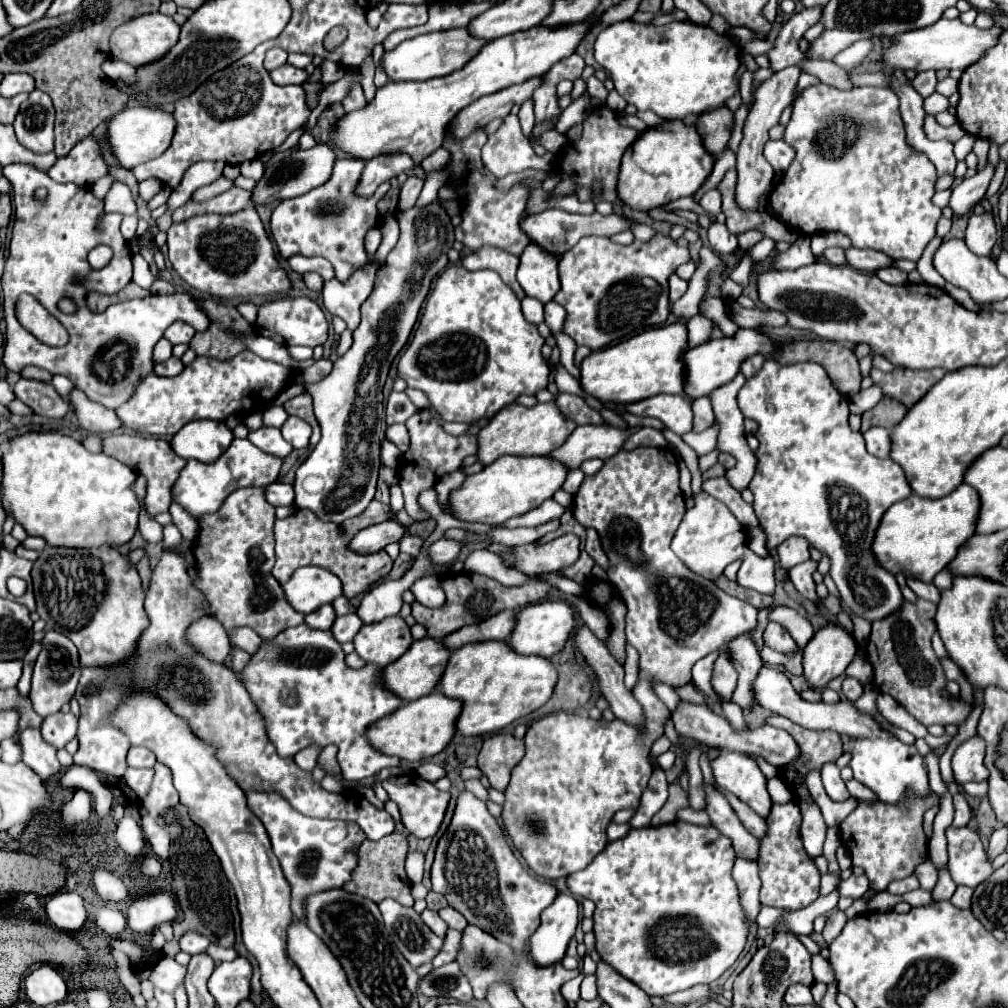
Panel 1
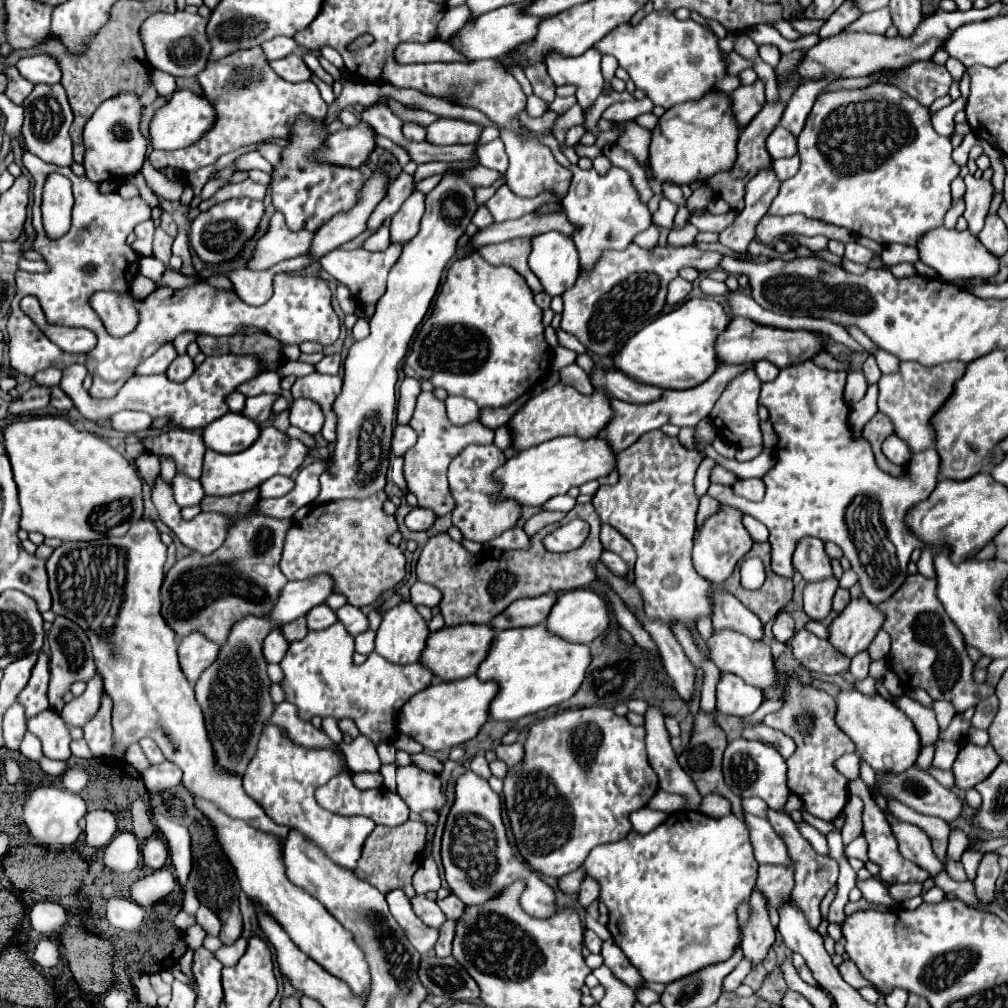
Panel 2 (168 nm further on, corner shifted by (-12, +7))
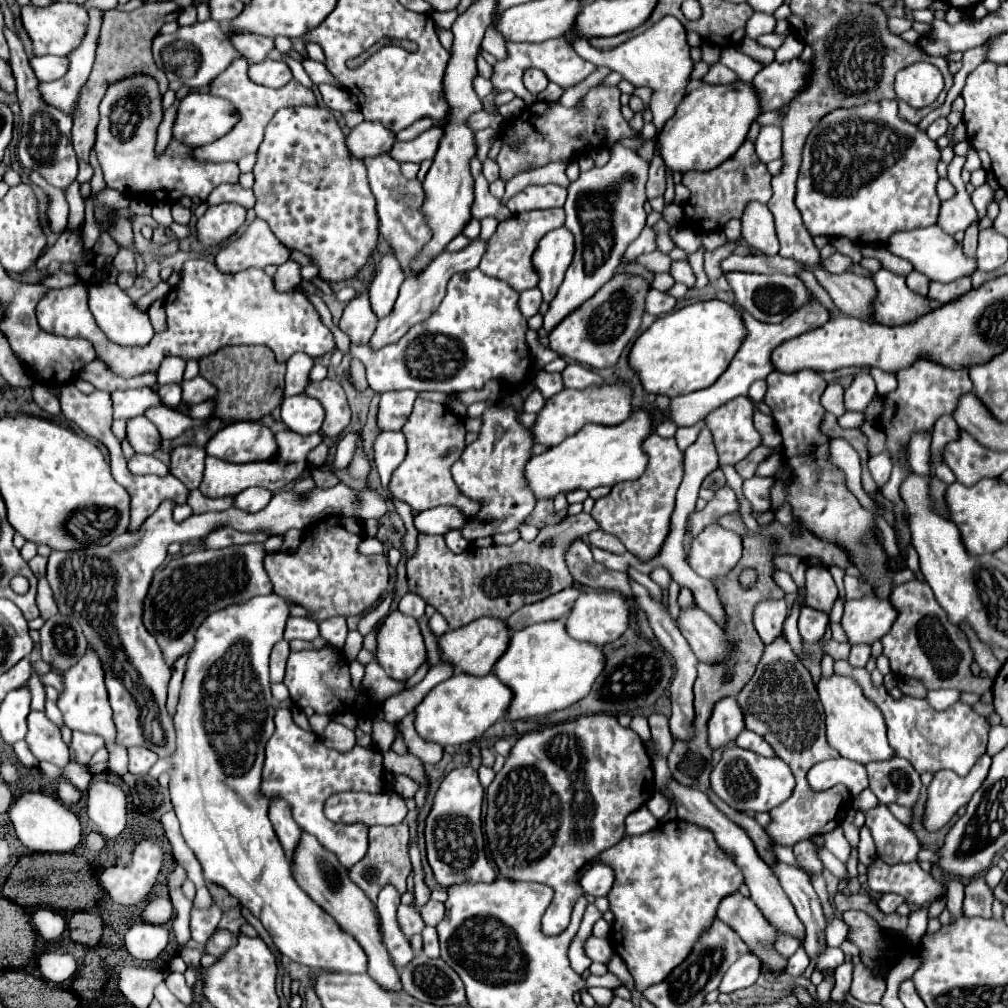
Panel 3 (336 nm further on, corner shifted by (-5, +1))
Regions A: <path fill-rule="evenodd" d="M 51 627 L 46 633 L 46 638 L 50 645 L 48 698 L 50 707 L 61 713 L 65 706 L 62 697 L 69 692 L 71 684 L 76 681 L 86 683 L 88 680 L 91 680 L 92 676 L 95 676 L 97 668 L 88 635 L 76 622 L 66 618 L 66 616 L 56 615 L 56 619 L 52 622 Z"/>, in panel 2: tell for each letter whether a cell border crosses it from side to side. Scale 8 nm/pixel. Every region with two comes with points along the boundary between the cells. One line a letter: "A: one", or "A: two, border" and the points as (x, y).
A: one

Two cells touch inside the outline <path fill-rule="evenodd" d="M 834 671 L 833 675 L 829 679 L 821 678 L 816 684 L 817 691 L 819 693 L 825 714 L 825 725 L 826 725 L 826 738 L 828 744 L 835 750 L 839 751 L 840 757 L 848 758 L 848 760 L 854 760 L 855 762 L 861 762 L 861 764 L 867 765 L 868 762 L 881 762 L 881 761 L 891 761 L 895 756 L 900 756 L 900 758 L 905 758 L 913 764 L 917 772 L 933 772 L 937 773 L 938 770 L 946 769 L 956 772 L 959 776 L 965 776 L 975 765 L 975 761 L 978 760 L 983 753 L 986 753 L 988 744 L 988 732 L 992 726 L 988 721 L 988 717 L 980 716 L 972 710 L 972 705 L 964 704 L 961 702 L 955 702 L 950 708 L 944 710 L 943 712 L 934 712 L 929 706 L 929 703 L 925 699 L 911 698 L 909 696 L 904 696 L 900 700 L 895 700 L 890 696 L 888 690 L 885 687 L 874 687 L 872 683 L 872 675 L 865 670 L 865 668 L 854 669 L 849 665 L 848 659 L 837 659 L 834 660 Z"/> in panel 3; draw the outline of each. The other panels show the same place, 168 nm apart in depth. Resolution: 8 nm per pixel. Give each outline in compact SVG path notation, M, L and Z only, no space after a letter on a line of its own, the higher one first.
M848 659L834 661L833 673L853 679L861 686L865 696L879 707L885 717L889 745L893 747L896 756L909 760L917 772L937 773L938 770L946 769L965 776L975 765L975 761L986 753L988 732L992 726L988 717L980 716L972 710L972 705L957 701L943 712L934 712L925 699L904 696L895 700L885 687L874 687L872 675L865 668L854 669L849 665Z
M833 673L829 679L822 677L816 687L824 708L828 744L839 751L840 757L864 765L868 762L891 761L895 758L896 754L888 741L885 717L875 702L865 696L857 682Z

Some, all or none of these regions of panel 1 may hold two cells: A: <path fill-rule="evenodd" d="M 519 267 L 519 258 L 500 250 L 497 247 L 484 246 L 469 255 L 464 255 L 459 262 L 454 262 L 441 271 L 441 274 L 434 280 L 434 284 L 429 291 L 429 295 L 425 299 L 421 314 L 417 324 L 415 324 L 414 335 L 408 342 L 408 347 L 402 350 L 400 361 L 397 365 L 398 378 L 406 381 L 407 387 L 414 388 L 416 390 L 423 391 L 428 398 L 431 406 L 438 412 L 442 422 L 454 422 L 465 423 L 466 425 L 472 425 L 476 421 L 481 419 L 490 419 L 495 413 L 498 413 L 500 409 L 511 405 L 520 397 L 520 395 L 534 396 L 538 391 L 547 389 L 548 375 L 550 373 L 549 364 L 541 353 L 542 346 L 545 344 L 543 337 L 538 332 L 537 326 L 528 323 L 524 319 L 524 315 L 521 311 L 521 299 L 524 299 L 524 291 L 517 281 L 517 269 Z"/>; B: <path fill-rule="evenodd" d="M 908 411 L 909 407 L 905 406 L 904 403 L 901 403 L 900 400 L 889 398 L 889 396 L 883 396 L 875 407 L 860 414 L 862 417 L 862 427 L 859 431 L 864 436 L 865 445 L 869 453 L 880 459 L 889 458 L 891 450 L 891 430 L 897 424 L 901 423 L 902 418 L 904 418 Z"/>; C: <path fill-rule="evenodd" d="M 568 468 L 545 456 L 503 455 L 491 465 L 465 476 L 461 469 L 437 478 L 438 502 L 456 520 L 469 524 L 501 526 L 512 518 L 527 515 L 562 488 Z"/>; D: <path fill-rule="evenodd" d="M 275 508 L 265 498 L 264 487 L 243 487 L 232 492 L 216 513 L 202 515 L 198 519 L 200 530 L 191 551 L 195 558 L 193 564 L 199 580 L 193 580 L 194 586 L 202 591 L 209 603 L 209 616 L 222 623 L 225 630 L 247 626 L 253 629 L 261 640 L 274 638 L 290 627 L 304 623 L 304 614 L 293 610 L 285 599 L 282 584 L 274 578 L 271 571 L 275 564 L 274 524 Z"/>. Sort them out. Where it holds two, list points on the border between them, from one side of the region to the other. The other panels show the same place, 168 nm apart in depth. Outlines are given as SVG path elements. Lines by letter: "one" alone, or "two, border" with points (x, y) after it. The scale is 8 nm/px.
A: two, border (460, 261), (470, 270), (481, 268), (493, 270), (520, 300)
B: two, border (890, 430), (885, 426), (874, 425), (863, 434)
C: two, border (465, 476), (461, 484), (448, 494), (448, 508), (451, 513)
D: one

